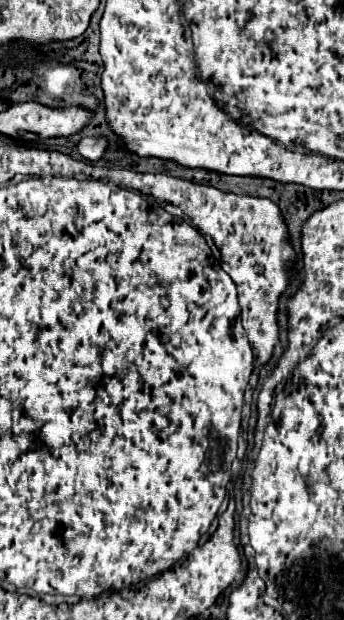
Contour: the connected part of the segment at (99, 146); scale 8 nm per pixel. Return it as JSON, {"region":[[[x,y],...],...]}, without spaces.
{"region":[[[80,138],[80,142],[76,144],[76,150],[82,158],[96,162],[104,154],[106,146],[108,146],[108,140],[104,140],[104,138]]]}

